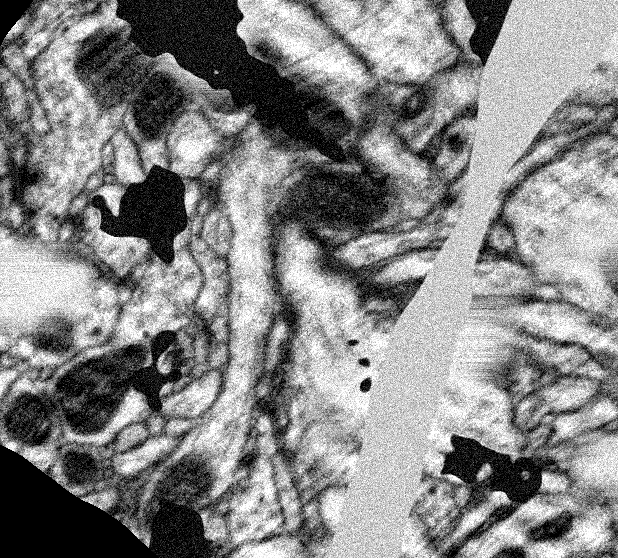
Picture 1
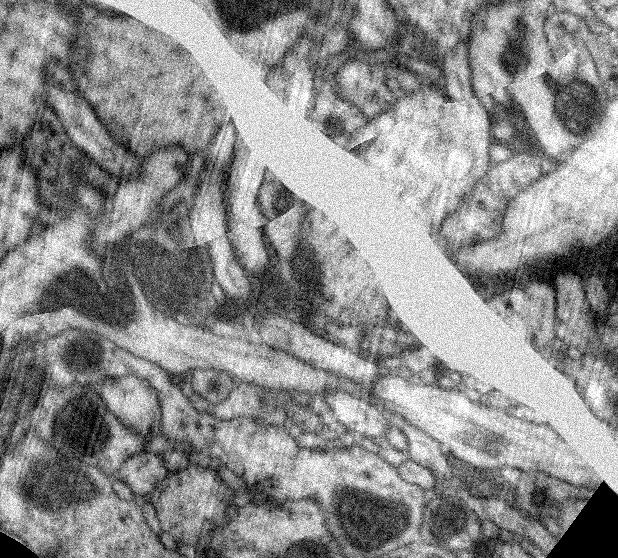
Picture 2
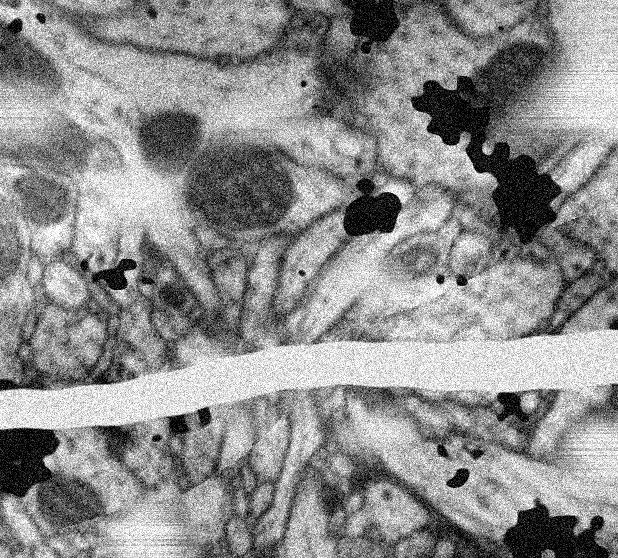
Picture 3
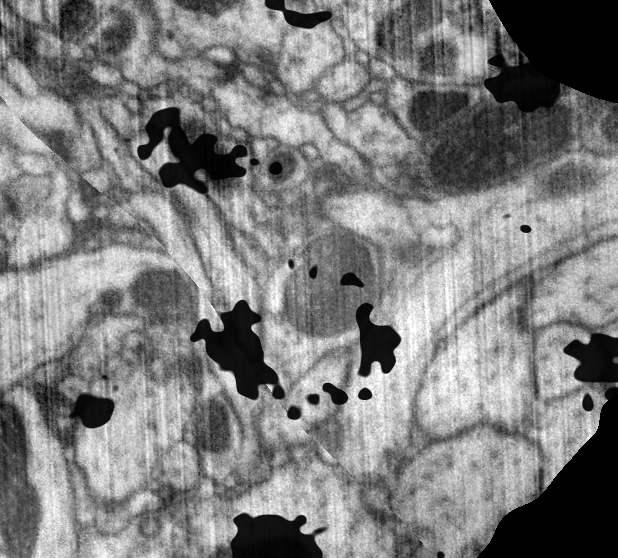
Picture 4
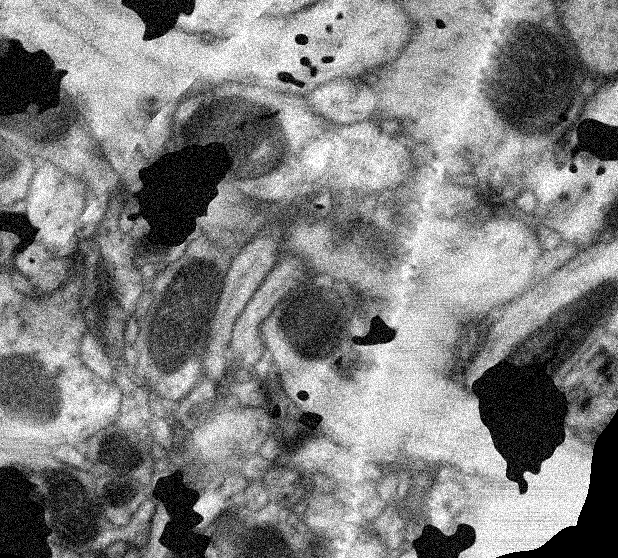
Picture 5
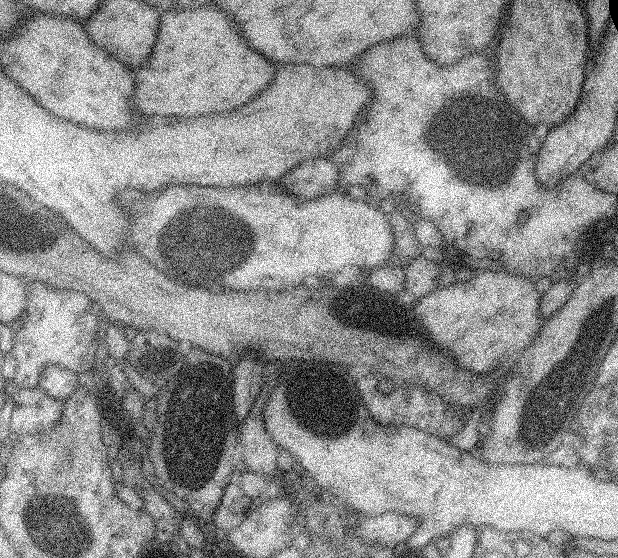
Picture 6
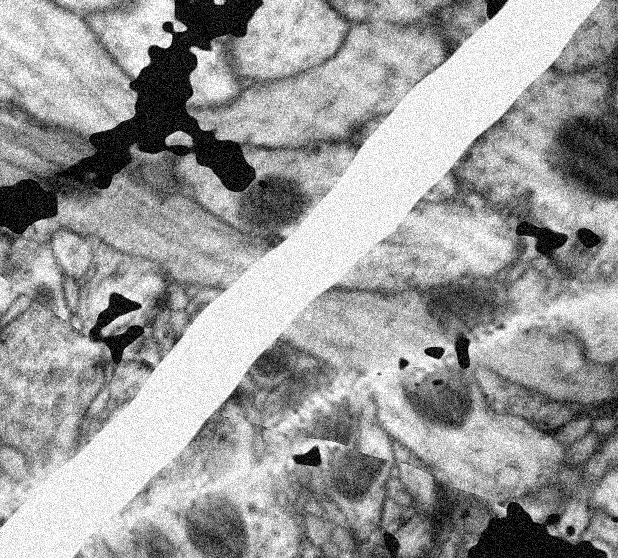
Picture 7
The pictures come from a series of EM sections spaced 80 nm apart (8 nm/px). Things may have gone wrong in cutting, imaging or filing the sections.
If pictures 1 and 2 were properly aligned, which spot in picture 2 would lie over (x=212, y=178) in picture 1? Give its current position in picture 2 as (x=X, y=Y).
(x=163, y=376)

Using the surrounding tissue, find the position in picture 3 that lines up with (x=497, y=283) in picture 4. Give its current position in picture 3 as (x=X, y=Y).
(x=141, y=53)

